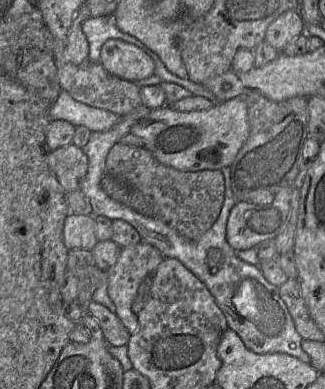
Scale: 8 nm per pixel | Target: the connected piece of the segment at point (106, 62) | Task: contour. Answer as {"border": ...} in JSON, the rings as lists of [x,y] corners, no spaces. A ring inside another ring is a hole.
{"border":[[[119,39],[107,40],[101,48],[102,66],[112,75],[138,82],[155,72],[155,63],[141,48]]]}

